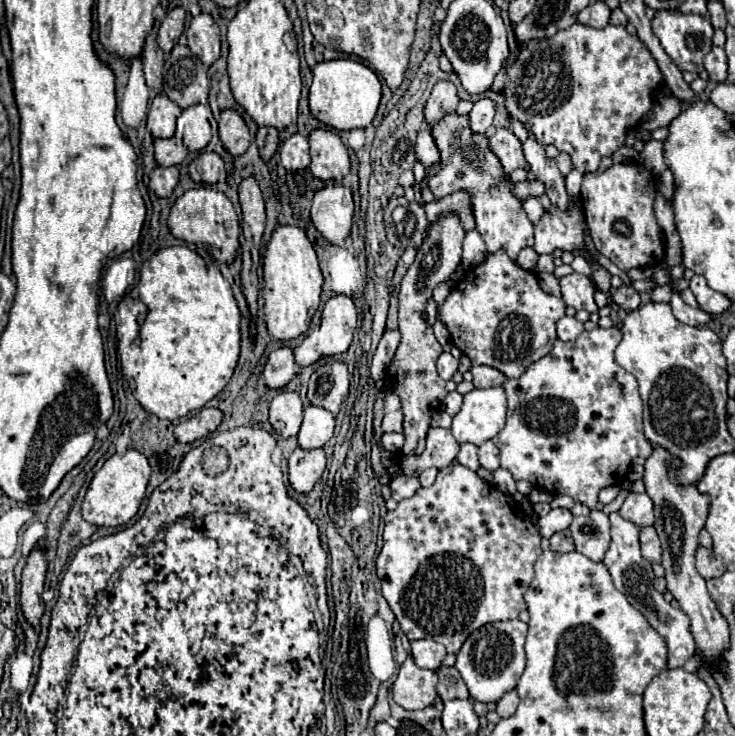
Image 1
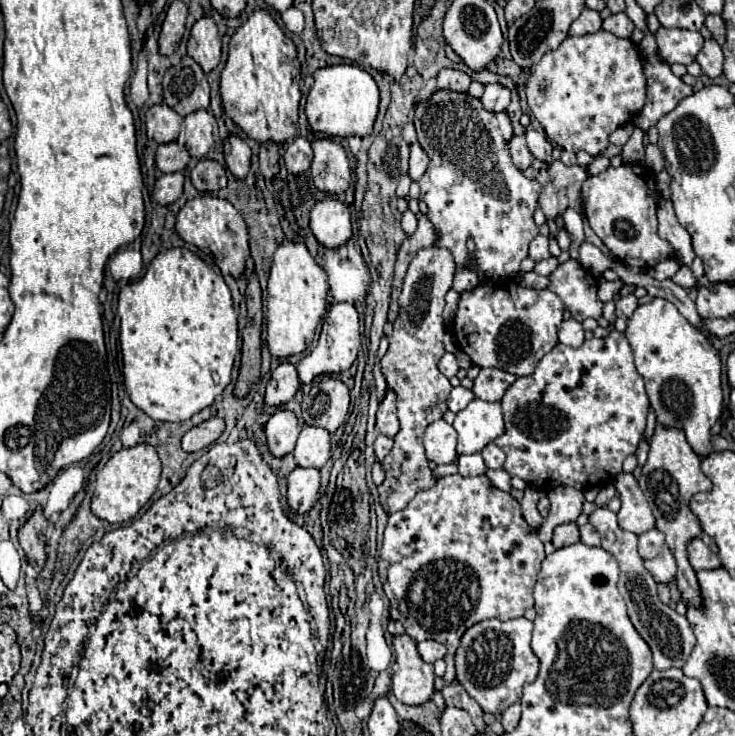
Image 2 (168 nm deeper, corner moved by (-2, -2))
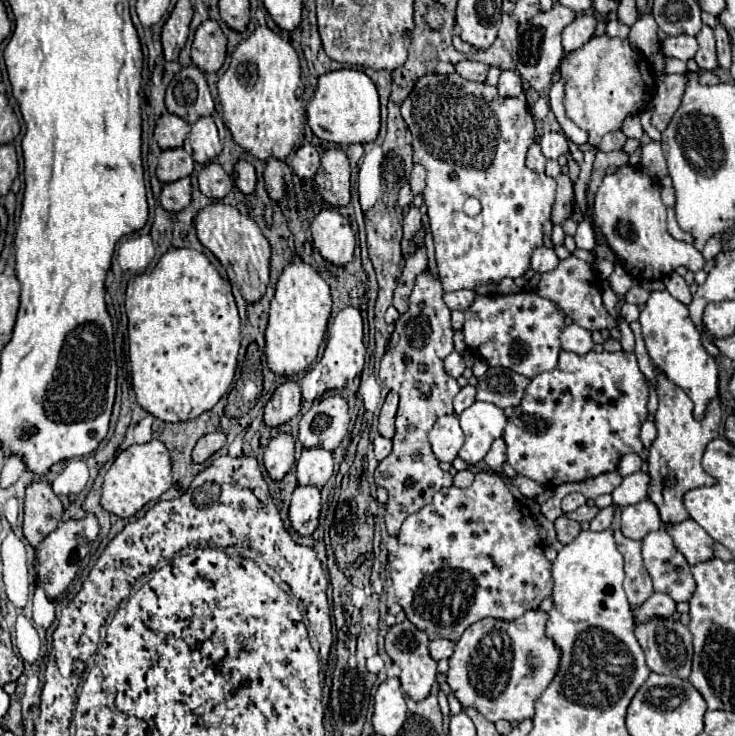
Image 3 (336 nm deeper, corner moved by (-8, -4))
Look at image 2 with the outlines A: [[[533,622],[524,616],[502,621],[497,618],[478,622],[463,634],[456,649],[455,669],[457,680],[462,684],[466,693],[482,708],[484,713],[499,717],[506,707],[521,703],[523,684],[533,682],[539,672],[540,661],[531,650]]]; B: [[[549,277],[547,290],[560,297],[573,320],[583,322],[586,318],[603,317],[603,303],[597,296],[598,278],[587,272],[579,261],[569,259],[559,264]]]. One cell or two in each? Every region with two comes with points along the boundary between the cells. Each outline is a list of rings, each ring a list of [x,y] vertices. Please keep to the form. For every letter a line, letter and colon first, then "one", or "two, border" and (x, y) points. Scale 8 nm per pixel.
A: one
B: one

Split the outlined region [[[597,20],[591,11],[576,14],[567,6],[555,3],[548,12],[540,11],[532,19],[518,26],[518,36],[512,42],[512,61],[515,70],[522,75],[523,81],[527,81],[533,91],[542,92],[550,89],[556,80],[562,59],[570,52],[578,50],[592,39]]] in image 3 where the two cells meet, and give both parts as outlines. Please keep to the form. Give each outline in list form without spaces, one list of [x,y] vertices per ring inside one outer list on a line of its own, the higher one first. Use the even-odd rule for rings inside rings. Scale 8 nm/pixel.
[[[556,2],[548,12],[540,11],[528,22],[518,26],[518,36],[512,42],[512,50],[509,52],[515,63],[515,70],[522,75],[523,81],[529,83],[533,91],[550,89],[556,80],[561,61],[564,59],[561,34],[564,28],[574,21],[575,15],[570,8]]]
[[[591,11],[576,14],[574,21],[568,24],[561,34],[563,55],[567,56],[589,42],[595,33],[596,25],[597,20]]]

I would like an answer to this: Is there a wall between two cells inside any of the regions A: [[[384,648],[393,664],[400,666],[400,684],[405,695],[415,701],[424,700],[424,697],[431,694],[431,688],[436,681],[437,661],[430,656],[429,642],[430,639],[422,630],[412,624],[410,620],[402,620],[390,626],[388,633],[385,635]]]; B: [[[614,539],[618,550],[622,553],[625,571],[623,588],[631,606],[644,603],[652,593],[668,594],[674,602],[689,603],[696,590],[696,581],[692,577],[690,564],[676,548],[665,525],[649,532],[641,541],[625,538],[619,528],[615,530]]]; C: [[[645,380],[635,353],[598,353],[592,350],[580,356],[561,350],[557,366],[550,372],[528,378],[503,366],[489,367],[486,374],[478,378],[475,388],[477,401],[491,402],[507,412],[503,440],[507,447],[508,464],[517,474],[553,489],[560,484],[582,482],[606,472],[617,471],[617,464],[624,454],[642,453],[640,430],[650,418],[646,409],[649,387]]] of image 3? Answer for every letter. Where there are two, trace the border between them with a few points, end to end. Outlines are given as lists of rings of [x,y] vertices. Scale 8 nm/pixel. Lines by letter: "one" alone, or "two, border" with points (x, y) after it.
A: one
B: two, border (641, 541), (640, 555), (642, 563), (652, 582), (654, 592)
C: two, border (531, 378), (525, 387), (519, 404), (507, 412)

